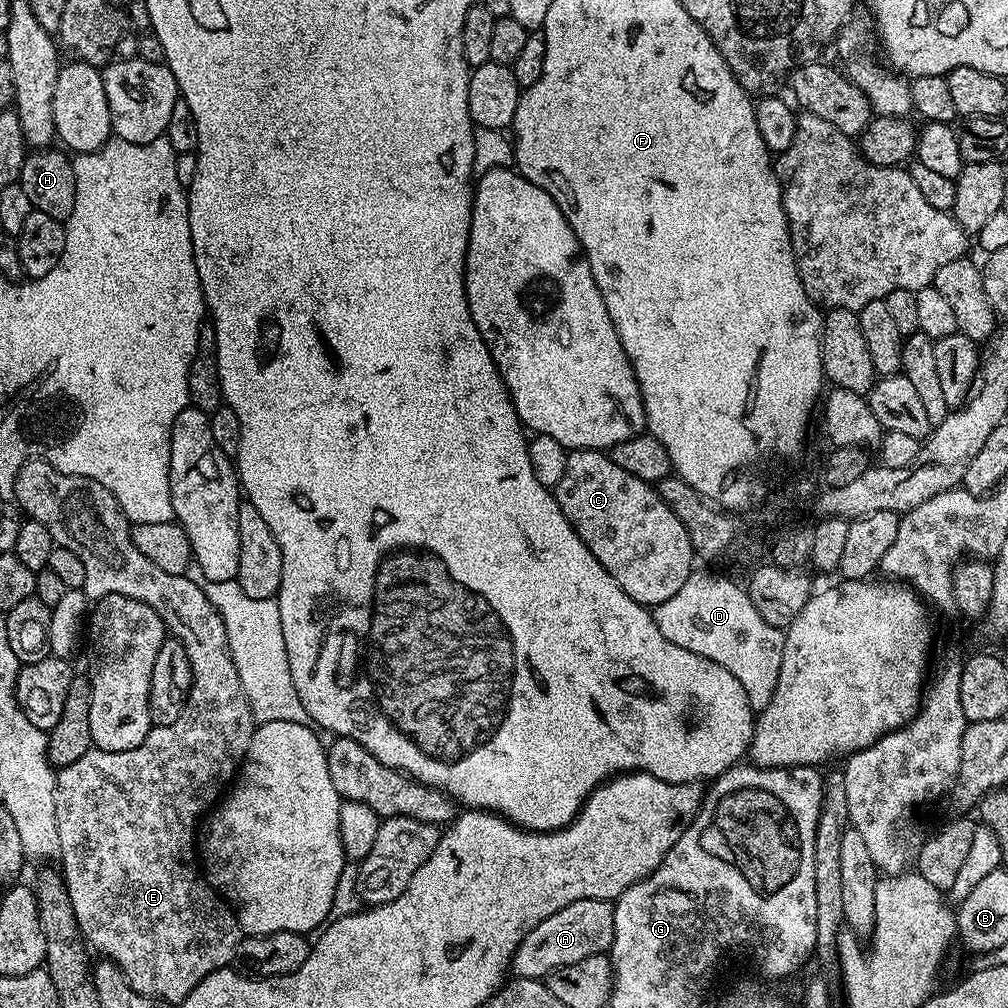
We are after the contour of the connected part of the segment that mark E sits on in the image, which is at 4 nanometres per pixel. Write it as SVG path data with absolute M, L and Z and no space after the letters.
M33 458L27 464L23 464L20 473L16 475L16 503L20 505L20 511L27 519L42 522L42 526L46 526L46 530L50 530L53 545L78 554L83 568L86 569L86 582L82 591L89 601L95 602L110 594L122 594L126 598L146 602L146 606L150 606L150 610L154 610L158 614L158 618L162 618L171 639L182 642L182 646L186 646L186 658L190 658L192 685L188 695L188 704L182 710L182 714L178 714L178 722L174 722L170 726L153 727L152 731L146 734L143 742L134 750L111 752L93 746L77 761L61 767L56 774L56 825L60 839L58 860L59 863L64 863L64 868L62 867L64 885L70 894L70 902L74 906L74 918L78 922L81 934L84 935L84 943L93 953L100 952L96 954L105 960L115 962L122 970L122 974L126 974L126 978L130 982L130 986L134 986L134 990L147 996L156 996L160 1000L167 1000L169 1005L176 1006L188 997L190 990L194 990L194 986L198 986L198 982L202 982L202 978L206 978L206 974L219 968L229 967L238 956L242 939L240 923L236 921L236 913L228 901L204 879L201 869L198 867L196 845L198 836L192 831L195 830L196 823L198 823L198 828L205 813L225 795L226 789L233 783L240 765L244 762L244 755L250 746L250 738L254 734L258 722L252 717L246 690L242 690L242 678L238 678L238 666L234 662L232 651L228 648L228 635L224 619L214 610L210 598L206 598L201 585L189 580L187 575L166 574L166 570L162 570L157 564L150 562L150 558L146 558L146 554L142 554L142 550L138 550L138 546L134 546L130 521L126 518L118 498L114 498L114 494L110 494L110 490L106 490L106 486L102 486L96 480L91 480L89 476L75 476L69 472L60 472L47 460Z

